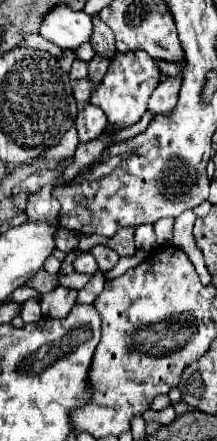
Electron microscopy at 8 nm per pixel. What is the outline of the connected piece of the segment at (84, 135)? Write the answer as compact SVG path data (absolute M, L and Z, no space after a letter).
M87 104L77 120L75 120L75 126L77 126L77 132L79 132L79 140L81 142L91 142L95 140L105 128L107 128L107 116L103 114L101 108L93 106L93 104Z

